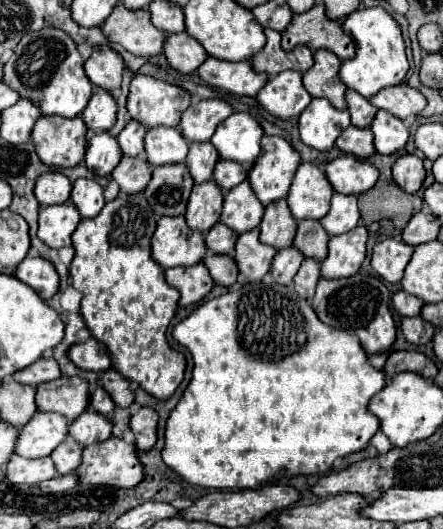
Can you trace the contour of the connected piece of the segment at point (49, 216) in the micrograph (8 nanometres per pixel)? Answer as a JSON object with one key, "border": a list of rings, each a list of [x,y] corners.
{"border":[[[63,202],[57,206],[45,206],[39,212],[39,238],[51,248],[71,246],[71,236],[79,224],[81,216],[75,204]]]}

